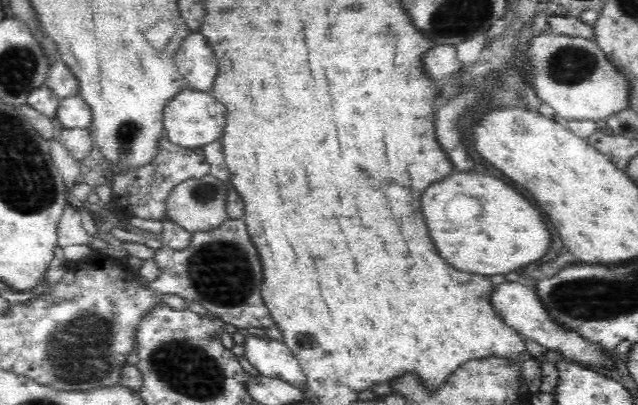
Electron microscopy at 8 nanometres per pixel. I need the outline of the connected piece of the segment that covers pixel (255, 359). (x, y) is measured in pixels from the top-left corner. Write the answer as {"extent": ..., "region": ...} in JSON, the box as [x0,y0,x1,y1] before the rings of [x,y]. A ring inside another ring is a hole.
{"extent":[244,334,306,389],"region":[[[246,334],[244,363],[261,376],[282,380],[304,389],[306,376],[299,360],[283,341]]]}

